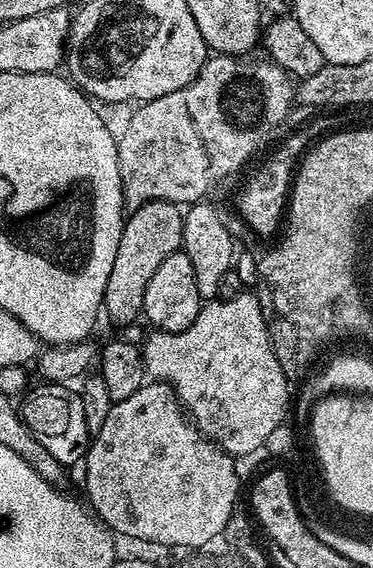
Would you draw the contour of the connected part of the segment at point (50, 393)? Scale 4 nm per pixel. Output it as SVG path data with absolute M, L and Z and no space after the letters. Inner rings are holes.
M41 383L38 389L30 388L24 394L20 402L19 412L25 421L25 426L59 459L59 463L66 467L84 462L85 454L89 452L89 442L91 434L87 431L87 418L83 416L83 403L76 392L73 393L68 384L48 384Z

